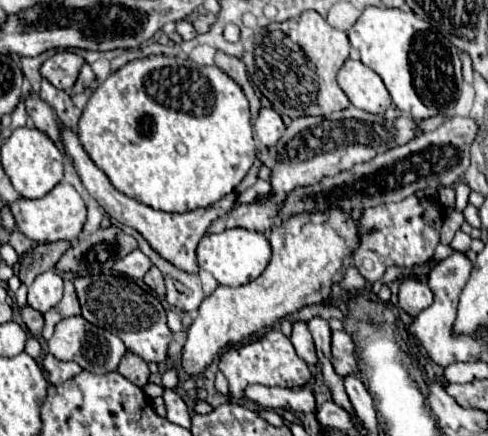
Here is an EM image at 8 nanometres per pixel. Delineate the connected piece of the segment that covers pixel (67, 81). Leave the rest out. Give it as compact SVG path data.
M62 50L56 52L52 58L48 58L42 68L40 74L42 78L46 78L50 84L54 84L60 90L70 90L70 86L74 86L78 72L84 64L84 58L70 52L70 50Z

